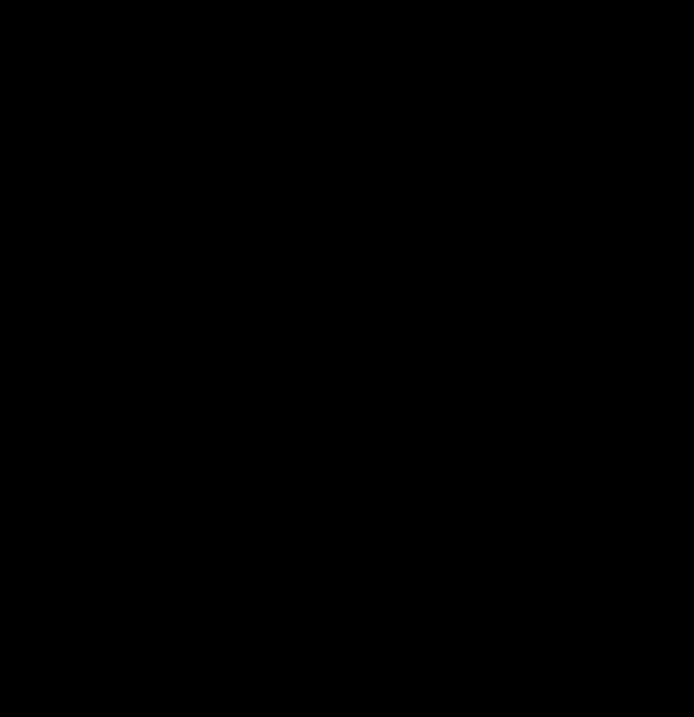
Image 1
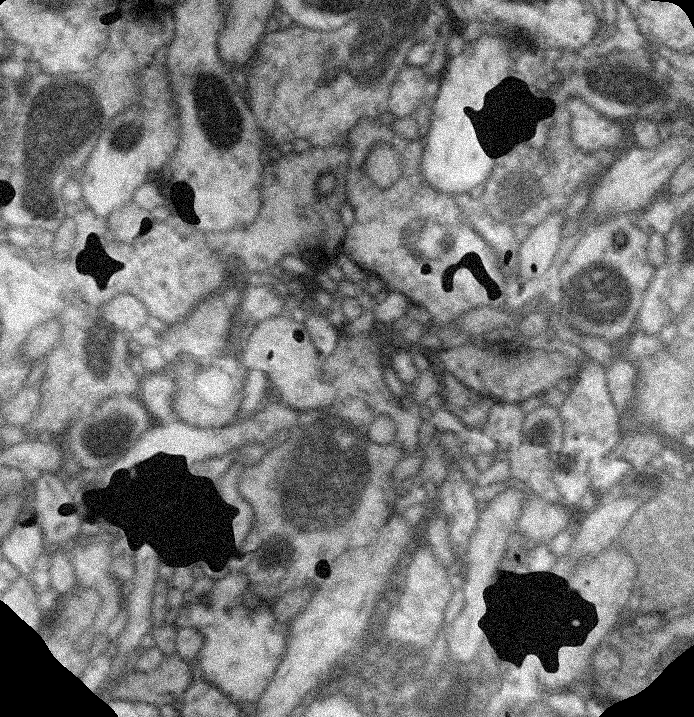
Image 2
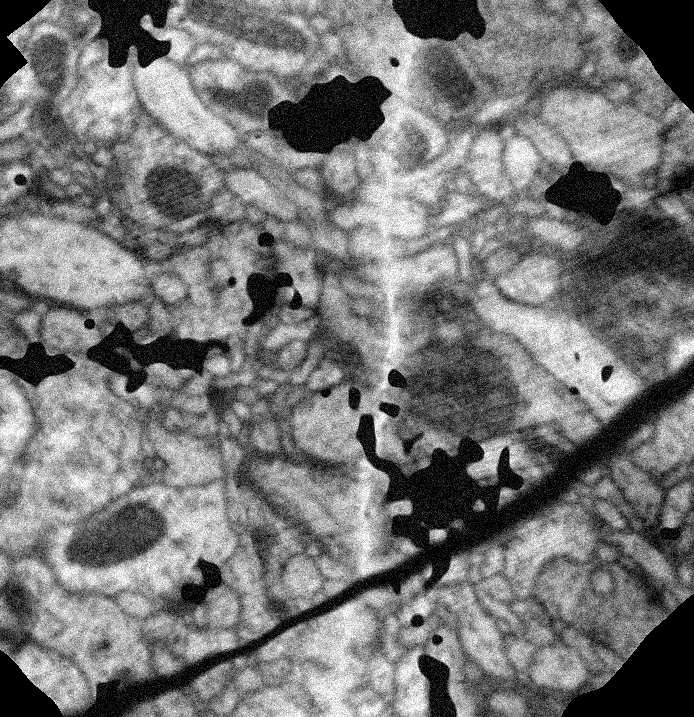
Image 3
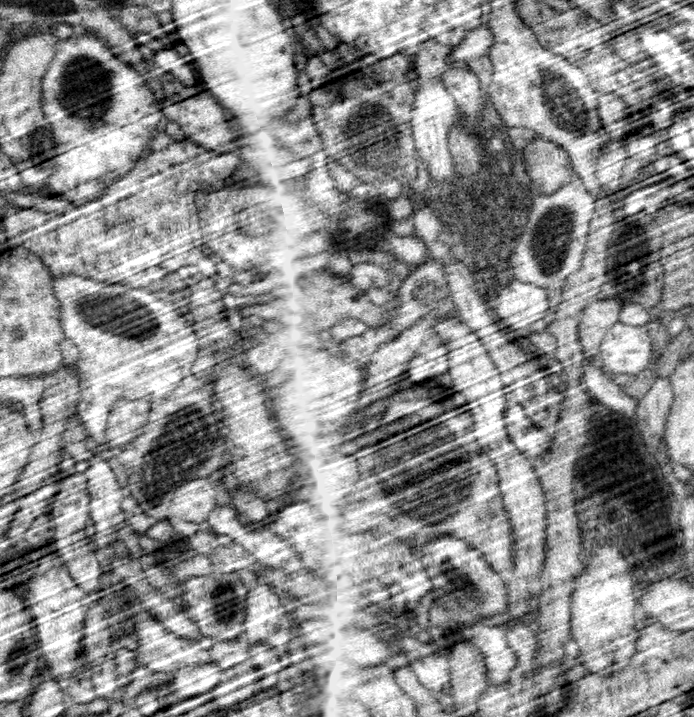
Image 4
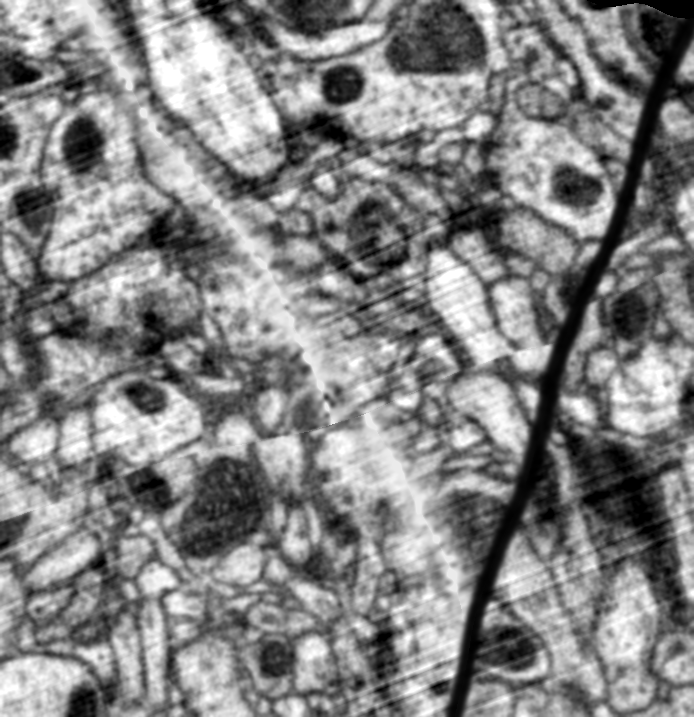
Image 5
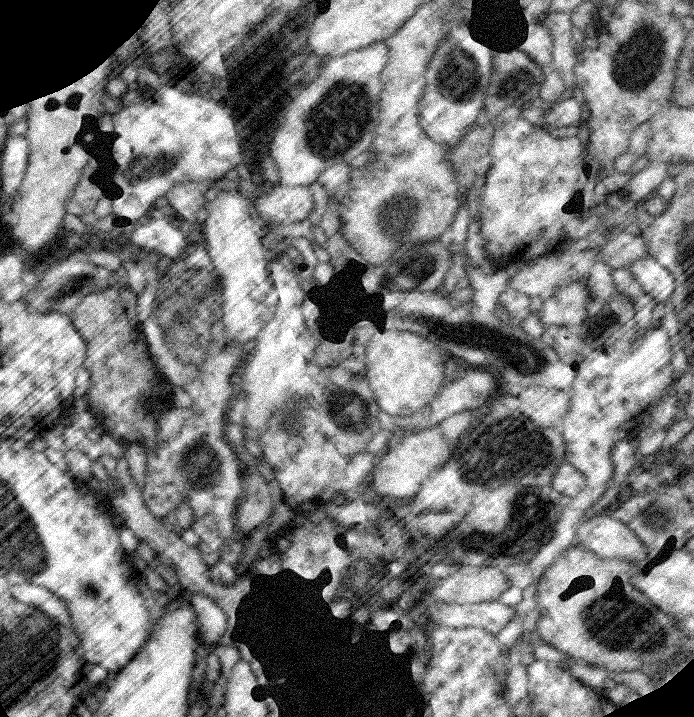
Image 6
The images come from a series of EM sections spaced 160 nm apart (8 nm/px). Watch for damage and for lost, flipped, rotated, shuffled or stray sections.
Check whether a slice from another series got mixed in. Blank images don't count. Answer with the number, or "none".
none

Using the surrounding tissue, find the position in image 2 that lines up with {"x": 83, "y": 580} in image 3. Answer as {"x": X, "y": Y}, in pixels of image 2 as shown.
{"x": 172, "y": 79}

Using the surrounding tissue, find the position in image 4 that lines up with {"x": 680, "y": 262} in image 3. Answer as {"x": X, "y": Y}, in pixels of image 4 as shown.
{"x": 662, "y": 535}

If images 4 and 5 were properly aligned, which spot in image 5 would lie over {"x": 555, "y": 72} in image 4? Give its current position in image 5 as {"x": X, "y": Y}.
{"x": 559, "y": 144}

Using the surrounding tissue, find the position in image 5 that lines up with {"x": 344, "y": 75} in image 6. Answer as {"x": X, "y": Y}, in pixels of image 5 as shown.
{"x": 586, "y": 556}

